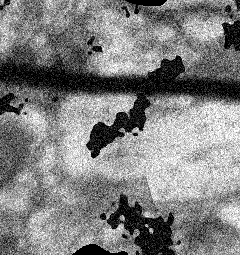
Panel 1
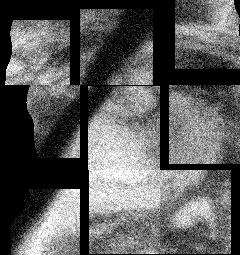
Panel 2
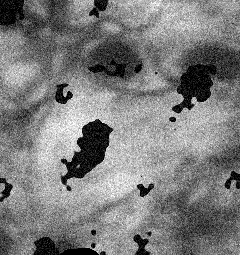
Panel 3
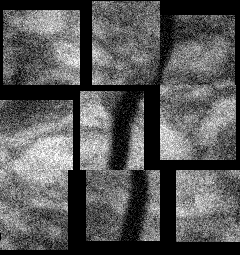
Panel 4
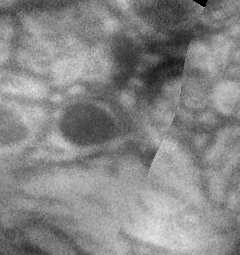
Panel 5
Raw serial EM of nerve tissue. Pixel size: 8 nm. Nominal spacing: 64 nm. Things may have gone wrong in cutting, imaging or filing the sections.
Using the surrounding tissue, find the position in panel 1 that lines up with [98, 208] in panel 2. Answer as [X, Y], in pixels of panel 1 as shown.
[122, 178]

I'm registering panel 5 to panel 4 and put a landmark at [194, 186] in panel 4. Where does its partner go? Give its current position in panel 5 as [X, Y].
[178, 221]

